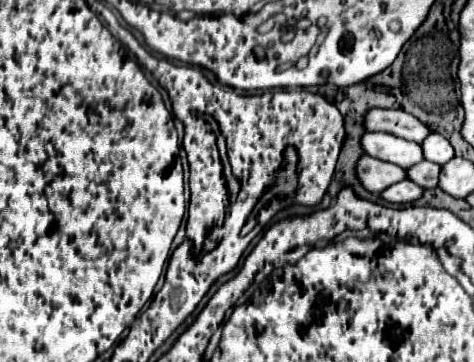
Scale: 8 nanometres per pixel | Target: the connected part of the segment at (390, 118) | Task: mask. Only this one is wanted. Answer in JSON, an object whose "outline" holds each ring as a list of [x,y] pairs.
{"outline":[[[372,108],[370,112],[366,112],[364,128],[370,132],[390,132],[394,136],[418,144],[430,134],[430,128],[426,128],[412,114],[406,114],[402,110],[386,110],[386,108]]]}

